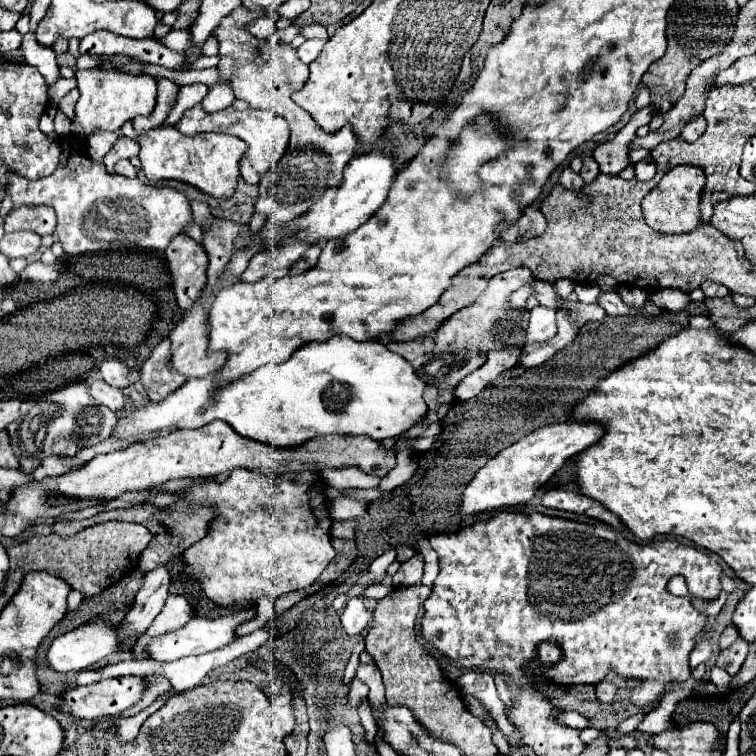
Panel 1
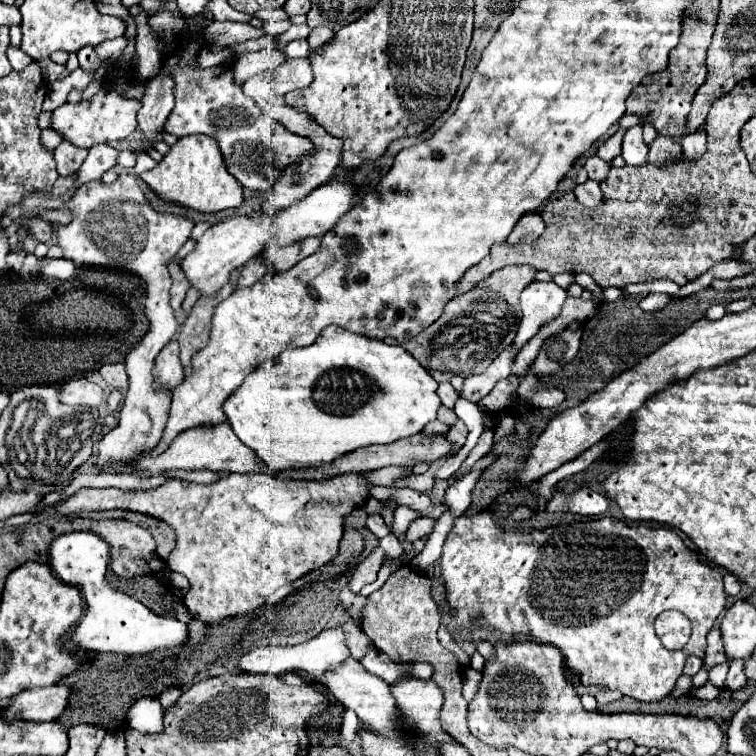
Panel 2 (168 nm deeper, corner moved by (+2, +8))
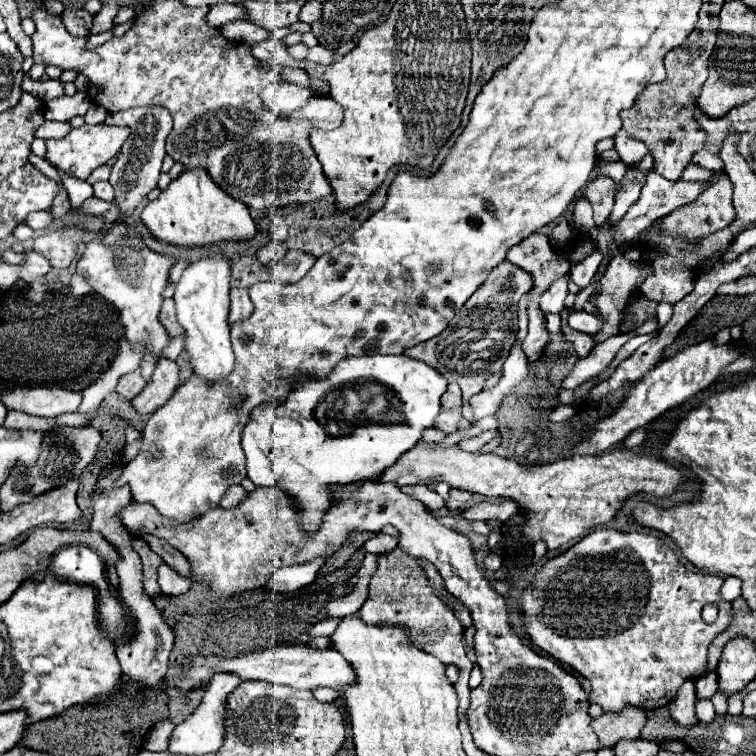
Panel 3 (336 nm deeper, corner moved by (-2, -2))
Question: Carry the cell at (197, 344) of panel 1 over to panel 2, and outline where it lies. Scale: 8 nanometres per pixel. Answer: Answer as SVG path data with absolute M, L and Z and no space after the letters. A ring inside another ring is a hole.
M171 340L157 356L155 362L155 380L163 388L175 388L181 384L181 360L179 360L179 342Z

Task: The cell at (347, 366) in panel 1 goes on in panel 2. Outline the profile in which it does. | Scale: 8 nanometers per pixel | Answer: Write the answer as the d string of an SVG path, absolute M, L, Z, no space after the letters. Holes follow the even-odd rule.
M327 326L311 346L285 350L283 354L261 362L231 398L227 398L223 412L237 438L253 448L273 472L279 472L329 464L361 446L389 444L421 432L425 424L437 418L441 406L437 386L433 376L403 350L403 346L389 346L377 338L367 338L339 326Z

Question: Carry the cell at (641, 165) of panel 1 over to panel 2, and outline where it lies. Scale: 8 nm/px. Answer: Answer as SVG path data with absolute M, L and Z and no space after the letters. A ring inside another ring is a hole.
M633 126L627 130L623 138L623 160L629 166L643 166L647 164L649 146L643 142L643 126Z

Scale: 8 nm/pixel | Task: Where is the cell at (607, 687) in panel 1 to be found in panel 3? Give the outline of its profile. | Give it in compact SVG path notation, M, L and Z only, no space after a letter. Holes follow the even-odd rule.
M625 708L621 714L603 714L591 722L593 732L597 734L601 746L613 748L619 740L637 740L641 728L645 726L645 710Z

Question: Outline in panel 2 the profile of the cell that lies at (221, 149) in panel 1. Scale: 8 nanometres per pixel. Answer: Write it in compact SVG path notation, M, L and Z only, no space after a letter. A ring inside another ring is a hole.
M207 134L179 138L153 170L141 174L141 180L163 200L183 204L197 212L219 212L243 202L243 186L239 186L239 182L227 172L223 166L223 154L219 154L219 144Z

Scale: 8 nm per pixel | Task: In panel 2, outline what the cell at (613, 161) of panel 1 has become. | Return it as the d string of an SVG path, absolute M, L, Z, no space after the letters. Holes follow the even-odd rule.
M619 128L611 138L607 138L597 148L597 156L603 158L605 162L611 162L615 156L619 156L621 154L621 144L623 144L623 134L625 134L625 128Z

